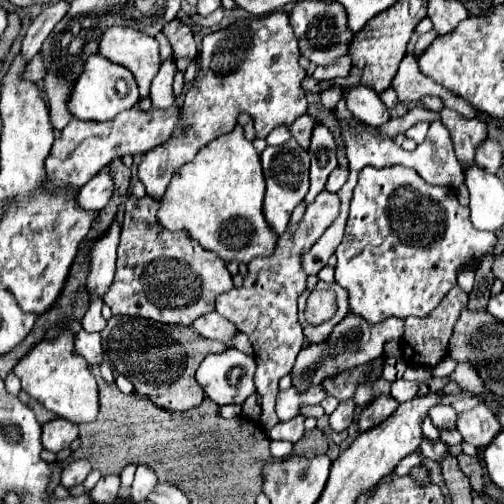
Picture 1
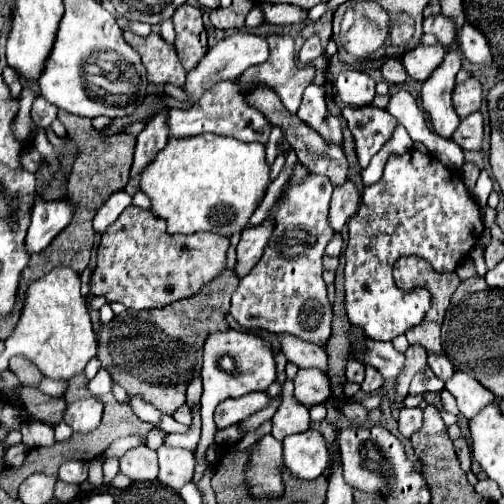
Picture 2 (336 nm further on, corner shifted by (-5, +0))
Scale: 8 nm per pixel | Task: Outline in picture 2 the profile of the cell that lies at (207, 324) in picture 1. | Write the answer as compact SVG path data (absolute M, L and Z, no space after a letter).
M278 334L278 338L288 362L294 362L298 368L322 368L322 372L328 372L328 354L322 346L310 344L290 334Z

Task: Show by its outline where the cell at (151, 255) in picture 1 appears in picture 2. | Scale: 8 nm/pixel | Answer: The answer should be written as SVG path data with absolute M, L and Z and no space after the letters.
M128 206L100 238L90 294L104 296L108 302L122 302L132 310L162 308L174 300L196 294L204 284L214 280L224 270L228 246L226 236L212 232L170 236L164 220L156 218L150 210Z

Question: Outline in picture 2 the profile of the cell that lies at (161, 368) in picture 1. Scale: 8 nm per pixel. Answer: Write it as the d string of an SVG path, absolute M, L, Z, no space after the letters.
M226 270L222 272L222 276L218 276L218 280L202 288L202 292L190 298L176 300L166 308L154 308L142 312L126 310L114 316L108 324L102 324L98 334L98 358L102 362L102 368L112 376L116 384L126 388L130 396L140 396L144 402L152 404L160 412L174 414L182 404L186 404L186 386L202 368L202 346L208 334L230 328L224 314L230 310L230 296L236 290L236 286L238 278L234 276L232 270Z

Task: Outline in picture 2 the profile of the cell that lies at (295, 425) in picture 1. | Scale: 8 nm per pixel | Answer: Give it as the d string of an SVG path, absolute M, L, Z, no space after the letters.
M284 382L282 386L284 402L278 408L276 416L272 418L272 436L276 440L282 440L284 436L306 432L310 428L310 416L308 408L302 408L302 404L294 404L292 394L292 382Z

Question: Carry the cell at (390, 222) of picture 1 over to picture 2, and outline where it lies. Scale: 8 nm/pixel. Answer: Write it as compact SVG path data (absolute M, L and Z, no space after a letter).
M410 150L400 156L390 156L382 178L372 184L364 186L362 202L358 212L350 218L350 240L346 248L346 314L352 326L362 328L366 336L380 342L390 342L396 336L404 334L408 328L422 322L422 316L430 308L430 292L426 288L414 290L410 294L396 288L392 278L392 266L400 256L420 256L426 258L436 272L454 272L458 262L468 256L468 252L480 242L484 232L480 206L476 204L474 196L466 190L460 172L446 168L438 158L432 154L424 154L420 150Z

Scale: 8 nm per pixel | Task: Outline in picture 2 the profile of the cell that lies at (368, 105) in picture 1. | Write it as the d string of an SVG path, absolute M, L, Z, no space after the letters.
M344 68L336 78L336 92L350 106L366 106L376 96L376 82L362 70Z

